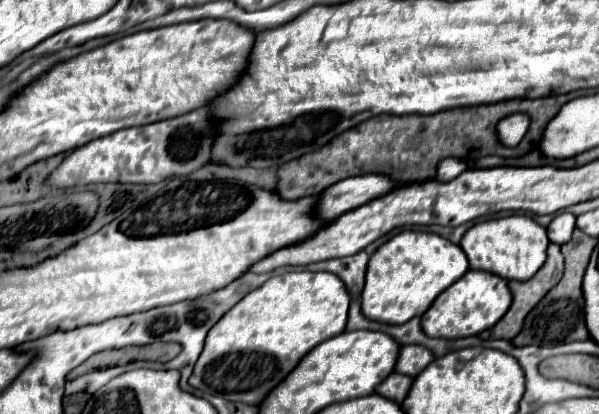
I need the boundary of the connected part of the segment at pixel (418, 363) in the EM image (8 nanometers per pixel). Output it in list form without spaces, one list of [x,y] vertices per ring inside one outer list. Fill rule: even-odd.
[[[403,345],[399,349],[395,371],[409,377],[417,377],[431,361],[433,361],[433,355],[429,349],[421,345]]]

